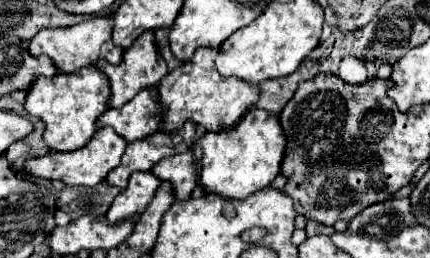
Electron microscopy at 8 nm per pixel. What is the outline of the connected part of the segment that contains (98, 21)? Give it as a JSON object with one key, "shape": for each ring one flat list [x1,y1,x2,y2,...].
{"shape":[[96,16,86,22,66,26,66,28,44,28,30,40,28,50,32,56,52,58,54,66,60,72,76,72,84,66,96,64,96,60,100,60,100,58,108,60,110,64,120,64,122,50,118,46,114,46,114,42,112,42,112,28,114,28,112,16]]}

